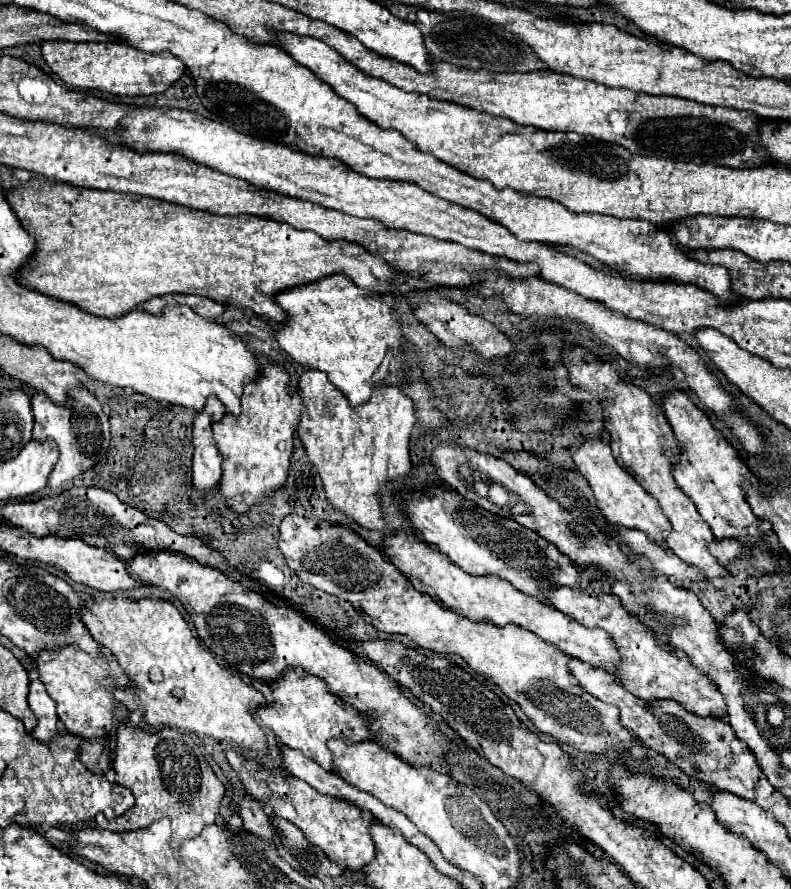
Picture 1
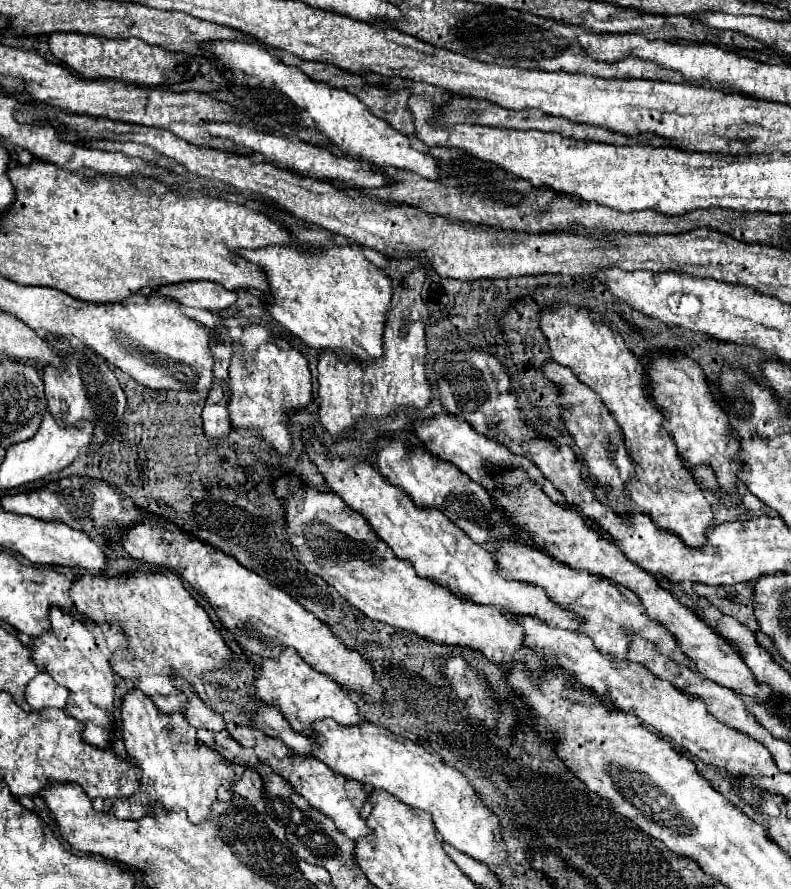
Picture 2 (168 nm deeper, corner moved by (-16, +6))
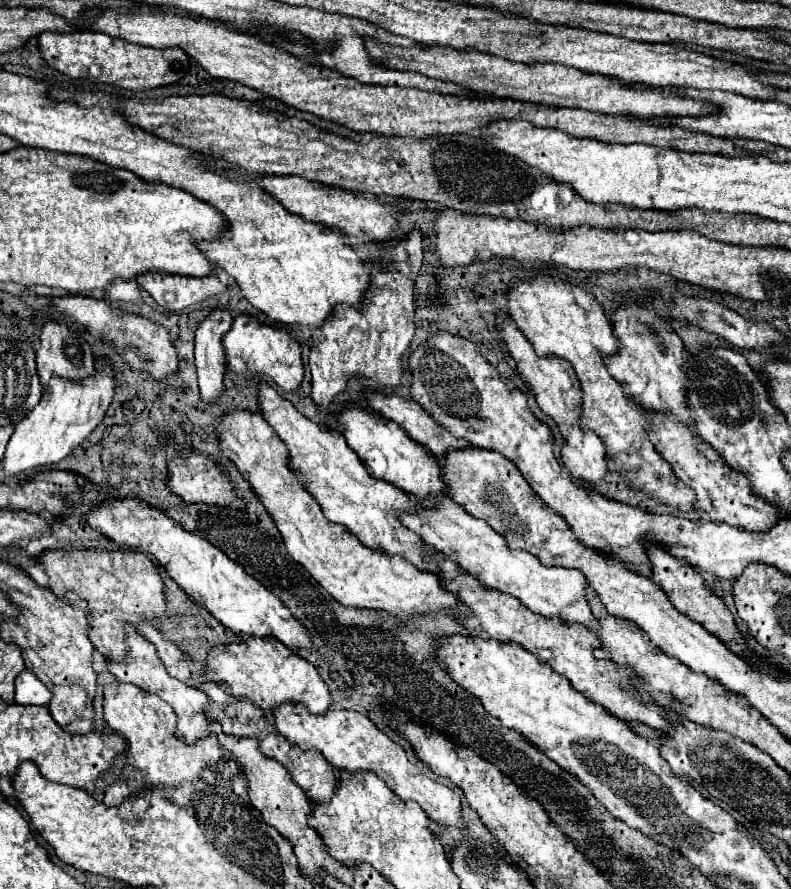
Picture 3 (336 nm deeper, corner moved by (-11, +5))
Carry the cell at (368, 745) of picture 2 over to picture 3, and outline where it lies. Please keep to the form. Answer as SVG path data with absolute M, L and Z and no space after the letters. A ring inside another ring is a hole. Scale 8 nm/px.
M285 703L273 709L273 719L281 735L285 735L291 743L299 745L301 749L319 749L335 769L373 771L403 801L417 801L433 821L461 827L459 795L455 795L449 787L439 785L437 781L417 771L417 767L407 759L405 751L397 743L393 743L383 731L379 731L369 717L357 711L347 711L337 707L329 707L327 713L323 715L311 715L305 705Z

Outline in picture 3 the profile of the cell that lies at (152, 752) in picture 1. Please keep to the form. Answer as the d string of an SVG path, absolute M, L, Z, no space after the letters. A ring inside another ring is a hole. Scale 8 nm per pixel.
M111 683L103 687L103 717L107 725L125 737L127 751L125 751L125 765L123 775L127 785L133 791L141 787L155 787L155 785L179 785L191 779L197 779L201 769L211 767L215 759L221 759L221 745L217 735L211 733L205 739L199 739L193 745L187 745L175 737L175 713L173 709L161 699L155 697L133 683Z

